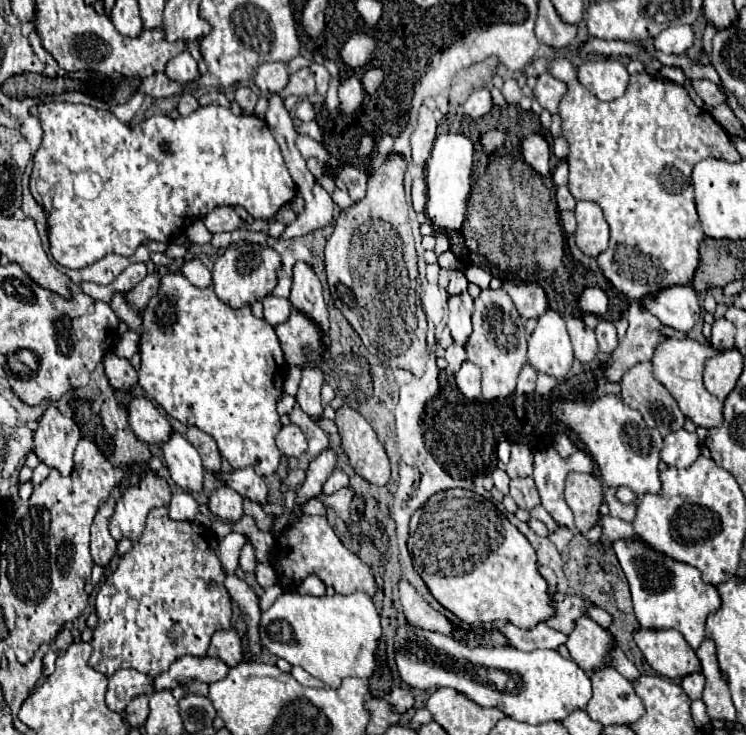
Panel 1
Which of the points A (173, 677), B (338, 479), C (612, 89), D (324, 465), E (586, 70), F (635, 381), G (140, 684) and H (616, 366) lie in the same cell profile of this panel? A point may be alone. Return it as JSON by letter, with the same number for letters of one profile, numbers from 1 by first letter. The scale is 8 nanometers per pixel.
{"A":1,"B":2,"C":3,"D":4,"E":3,"F":5,"G":6,"H":7}

